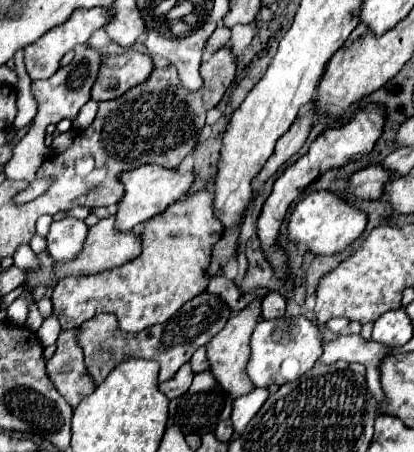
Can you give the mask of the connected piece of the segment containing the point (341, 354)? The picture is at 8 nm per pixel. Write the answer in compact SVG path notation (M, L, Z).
M349 334L349 336L339 336L337 340L329 342L323 346L323 356L319 362L323 364L335 364L337 360L345 362L359 362L369 370L369 390L375 394L375 400L381 404L383 402L383 390L379 382L379 366L383 358L391 352L389 346L373 342L373 340L363 340L359 334Z

